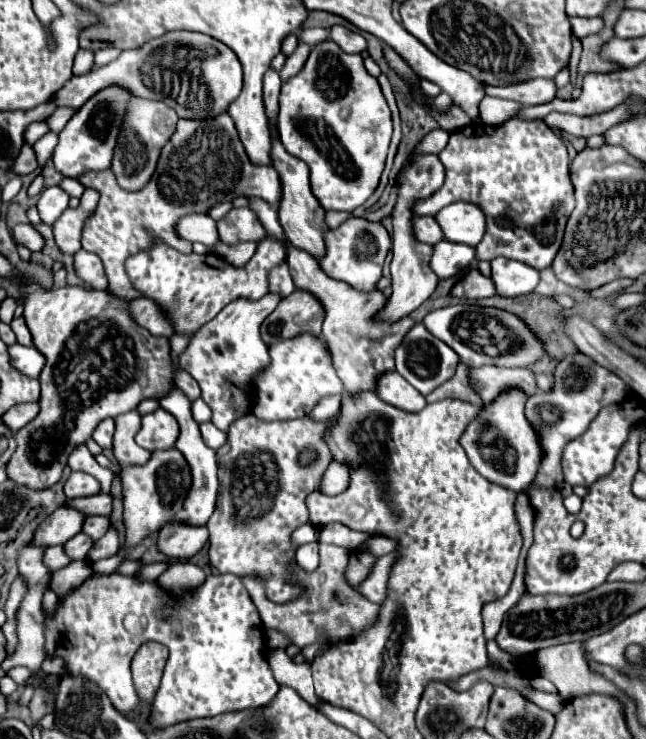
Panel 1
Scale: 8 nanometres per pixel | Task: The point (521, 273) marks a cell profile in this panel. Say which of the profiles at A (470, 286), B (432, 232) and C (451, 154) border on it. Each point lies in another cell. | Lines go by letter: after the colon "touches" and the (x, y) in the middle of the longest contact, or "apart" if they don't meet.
A: touches (493, 283)
B: apart
C: touches (516, 260)

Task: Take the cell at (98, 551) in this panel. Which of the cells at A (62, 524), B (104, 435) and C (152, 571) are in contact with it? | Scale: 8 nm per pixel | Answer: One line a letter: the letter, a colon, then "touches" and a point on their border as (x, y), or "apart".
A: apart
B: apart
C: apart

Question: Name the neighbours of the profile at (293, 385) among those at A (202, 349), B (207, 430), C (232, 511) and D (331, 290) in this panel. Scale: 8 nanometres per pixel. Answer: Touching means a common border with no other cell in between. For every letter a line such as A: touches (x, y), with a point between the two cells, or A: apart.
A: touches (255, 374)
B: apart
C: touches (276, 420)
D: touches (332, 362)

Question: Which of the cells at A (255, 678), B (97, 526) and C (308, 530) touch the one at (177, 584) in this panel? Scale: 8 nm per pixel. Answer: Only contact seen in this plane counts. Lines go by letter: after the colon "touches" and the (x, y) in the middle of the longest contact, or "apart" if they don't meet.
A: touches (179, 593)
B: apart
C: apart

